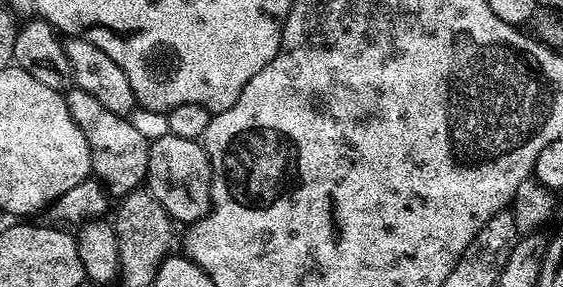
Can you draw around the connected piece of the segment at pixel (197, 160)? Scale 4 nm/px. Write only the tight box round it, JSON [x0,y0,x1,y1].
[146,133,212,223]

